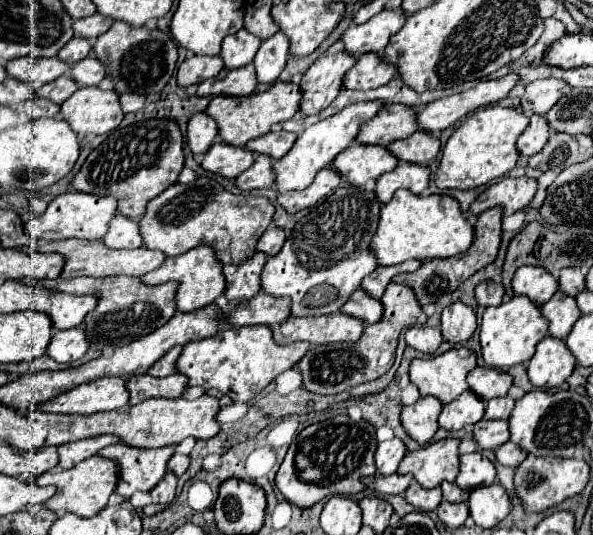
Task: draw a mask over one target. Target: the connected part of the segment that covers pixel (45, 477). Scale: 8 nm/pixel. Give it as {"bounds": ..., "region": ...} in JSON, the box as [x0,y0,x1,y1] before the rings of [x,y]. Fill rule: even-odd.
{"bounds":[35,455,117,517],"region":[[[97,455],[85,459],[83,463],[77,463],[73,469],[67,471],[47,471],[43,475],[39,475],[35,479],[37,485],[55,485],[57,491],[51,499],[47,499],[43,505],[55,513],[65,511],[65,513],[73,513],[77,517],[91,517],[95,513],[99,513],[105,505],[109,495],[115,491],[117,485],[117,465],[113,465],[113,461],[105,461]]]}

